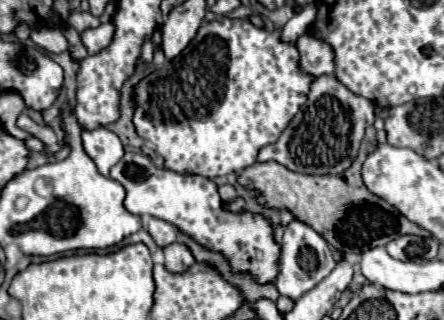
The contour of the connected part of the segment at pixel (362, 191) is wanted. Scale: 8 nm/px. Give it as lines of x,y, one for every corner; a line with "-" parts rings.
368,127
358,159
342,173
342,175
302,175
296,171
290,171
288,167
266,161
266,163
254,163
248,169
240,171
238,181
244,187
258,189
260,191
260,203
276,209
288,209
296,219
308,223
314,227
334,249
340,249
342,253
356,253
360,255
366,247
384,247
390,239
396,239
398,235
426,235
424,229
420,229
416,223
410,223
406,217
402,217
394,207
388,207
380,197
370,193
360,177
360,167
368,153
376,149
376,129

